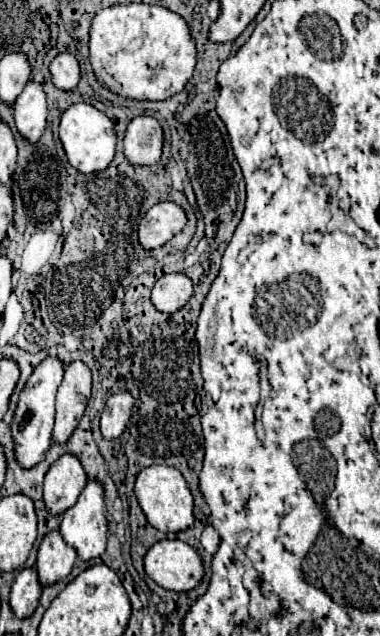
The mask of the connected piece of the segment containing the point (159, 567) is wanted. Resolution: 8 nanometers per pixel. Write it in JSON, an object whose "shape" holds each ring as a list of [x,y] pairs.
{"shape":[[[161,540],[145,556],[145,572],[163,588],[189,592],[205,576],[201,556],[181,540]]]}

